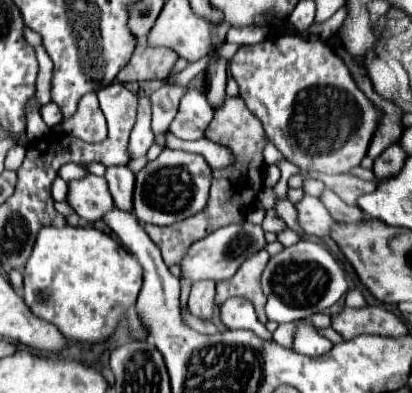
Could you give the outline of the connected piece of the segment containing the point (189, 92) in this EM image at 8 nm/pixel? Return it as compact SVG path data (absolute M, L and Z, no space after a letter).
M188 87L180 101L178 115L170 125L170 131L184 141L202 139L212 117L214 117L214 107L210 105L206 93L200 89Z

